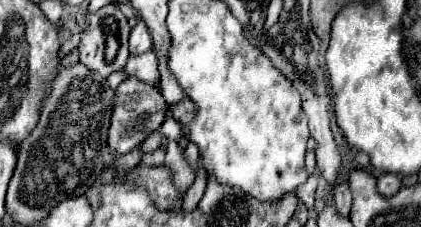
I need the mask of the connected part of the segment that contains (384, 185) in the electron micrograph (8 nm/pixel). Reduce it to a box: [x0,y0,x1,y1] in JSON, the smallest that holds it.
[377,173,401,197]

